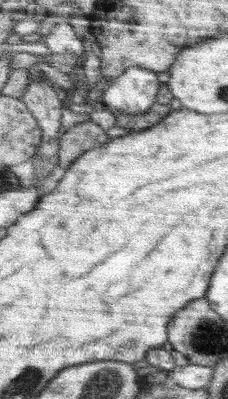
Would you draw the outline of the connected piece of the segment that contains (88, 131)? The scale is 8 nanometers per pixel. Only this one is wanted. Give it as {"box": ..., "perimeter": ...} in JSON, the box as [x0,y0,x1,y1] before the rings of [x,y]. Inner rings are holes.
{"box":[57,121,110,170],"perimeter":[[[93,121],[78,123],[62,134],[58,149],[57,170],[65,170],[86,151],[110,140],[109,135]]]}

